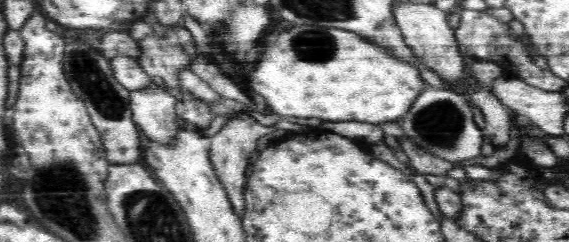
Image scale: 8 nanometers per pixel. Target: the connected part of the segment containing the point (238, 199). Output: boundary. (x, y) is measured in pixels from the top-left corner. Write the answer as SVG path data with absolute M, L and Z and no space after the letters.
M238 113L238 117L240 117L240 119L230 119L216 135L210 138L209 154L211 165L217 173L220 183L224 186L234 211L237 212L238 216L242 217L245 212L243 191L246 189L247 184L244 171L246 171L246 167L248 167L248 159L250 159L250 155L256 150L256 141L263 135L274 133L276 128L274 126L267 127L260 125L260 123L256 123L256 119L250 115L246 115L246 113Z

